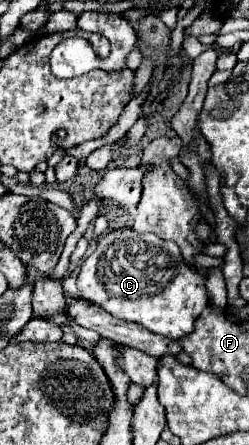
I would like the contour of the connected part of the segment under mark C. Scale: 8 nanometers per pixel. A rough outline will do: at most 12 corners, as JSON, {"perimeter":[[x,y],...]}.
{"perimeter":[[110,232],[82,298],[174,340],[208,304],[174,242]]}

